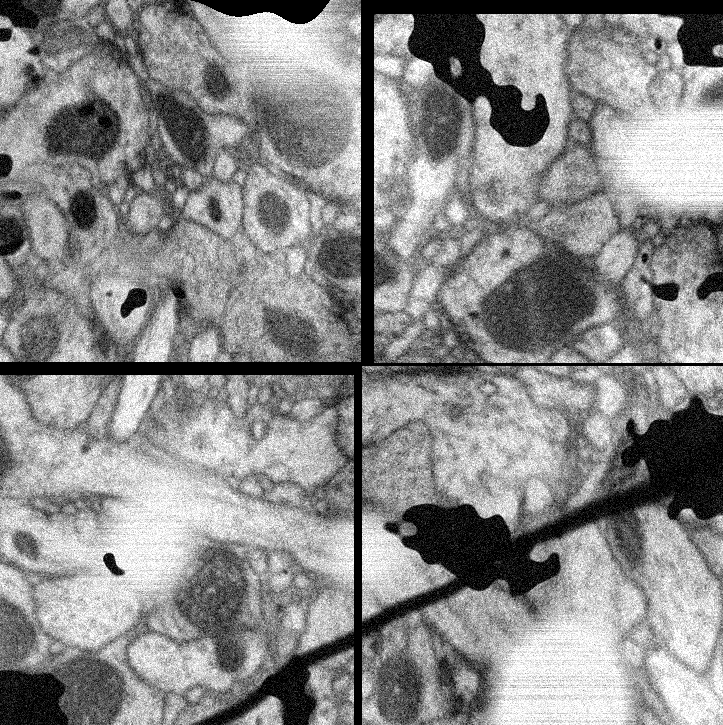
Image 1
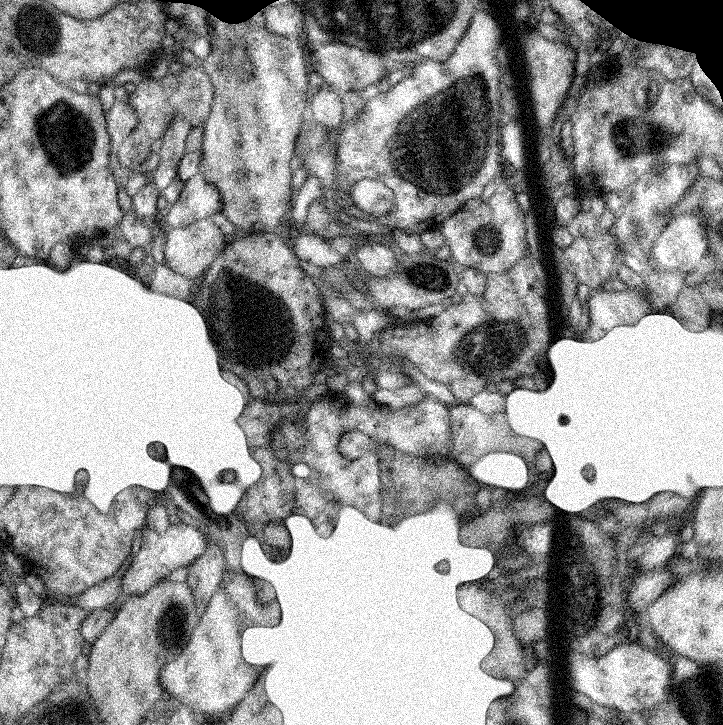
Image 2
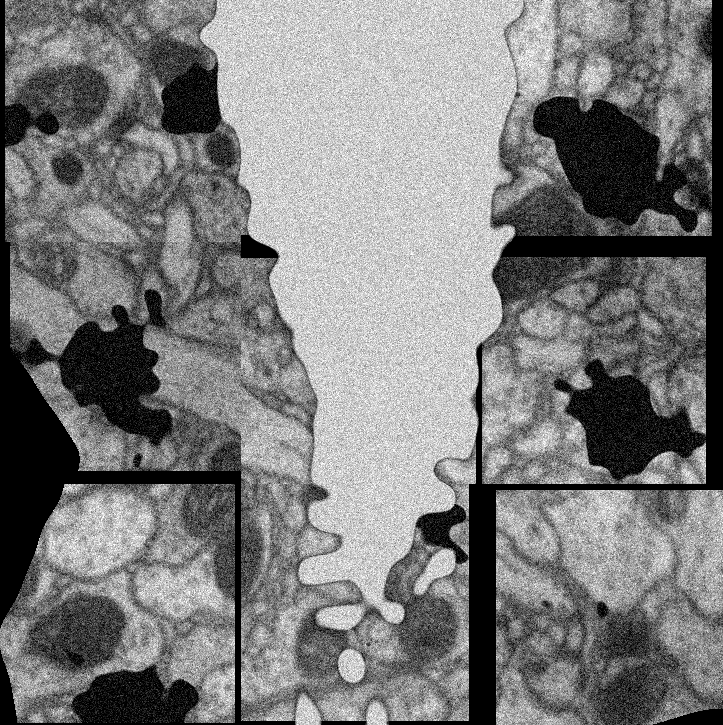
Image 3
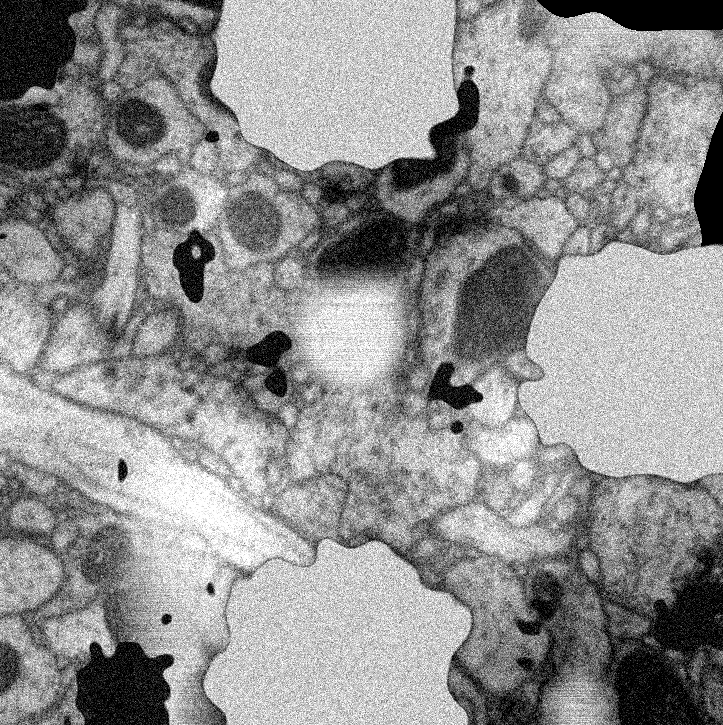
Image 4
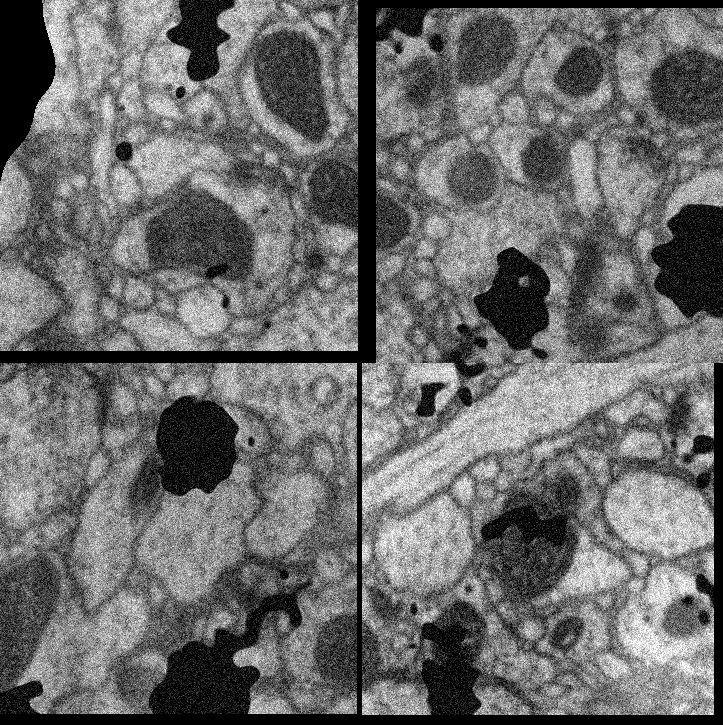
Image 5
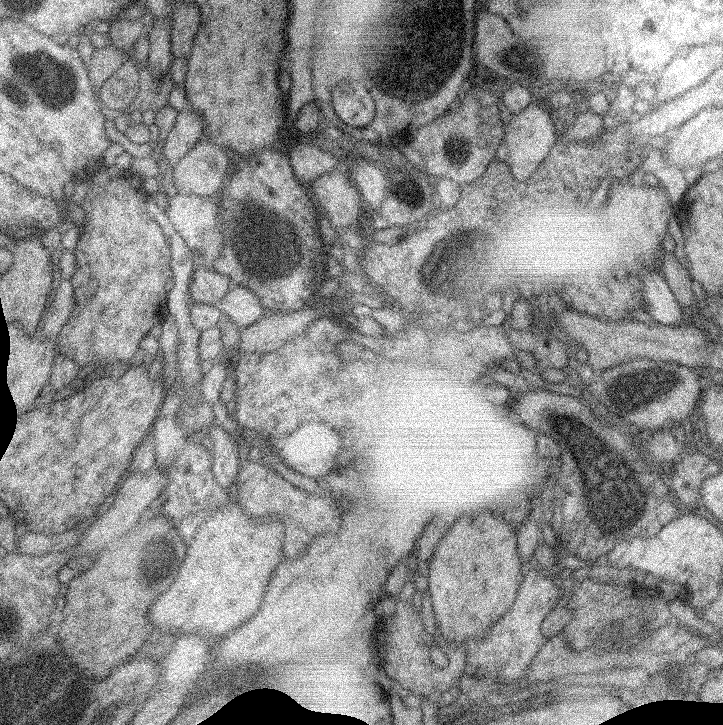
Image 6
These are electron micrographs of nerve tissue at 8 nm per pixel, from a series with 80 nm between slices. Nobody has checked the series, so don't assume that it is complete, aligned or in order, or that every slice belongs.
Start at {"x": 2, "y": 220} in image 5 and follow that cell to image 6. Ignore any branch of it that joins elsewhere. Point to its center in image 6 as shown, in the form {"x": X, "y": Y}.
{"x": 22, "y": 293}

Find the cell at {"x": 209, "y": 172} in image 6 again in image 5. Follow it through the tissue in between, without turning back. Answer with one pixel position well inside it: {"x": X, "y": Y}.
{"x": 166, "y": 159}

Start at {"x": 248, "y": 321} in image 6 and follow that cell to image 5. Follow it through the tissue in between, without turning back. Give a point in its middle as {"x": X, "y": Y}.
{"x": 205, "y": 312}

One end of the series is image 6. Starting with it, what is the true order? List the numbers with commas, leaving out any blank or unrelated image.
6, 2, 1, 3, 4, 5

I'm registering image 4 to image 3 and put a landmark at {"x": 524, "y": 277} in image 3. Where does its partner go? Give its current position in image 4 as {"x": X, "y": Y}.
{"x": 486, "y": 336}

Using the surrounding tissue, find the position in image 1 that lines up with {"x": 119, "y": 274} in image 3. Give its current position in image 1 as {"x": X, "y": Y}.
{"x": 101, "y": 350}

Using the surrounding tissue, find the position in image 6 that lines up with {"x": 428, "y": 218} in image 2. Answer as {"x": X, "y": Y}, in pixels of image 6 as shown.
{"x": 399, "y": 125}

